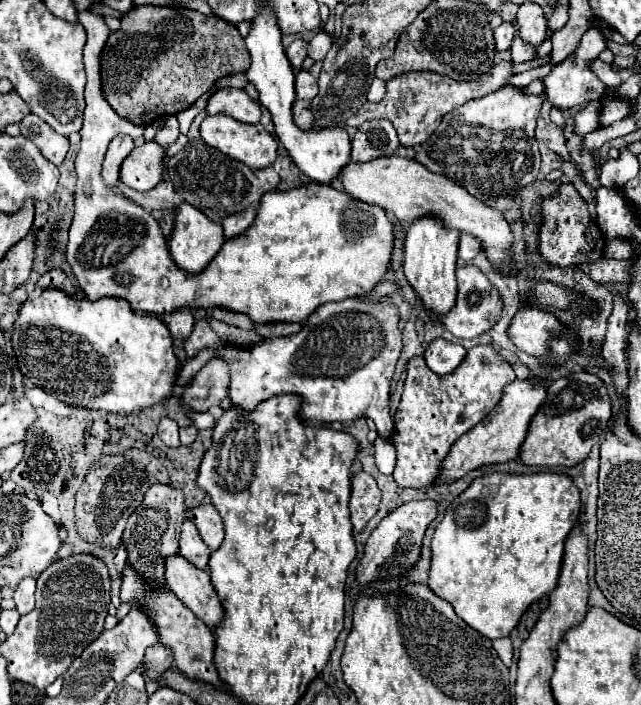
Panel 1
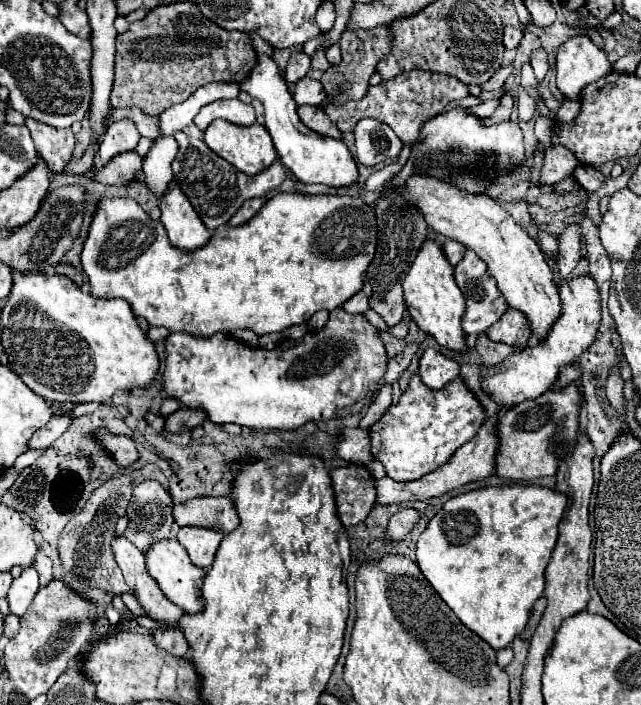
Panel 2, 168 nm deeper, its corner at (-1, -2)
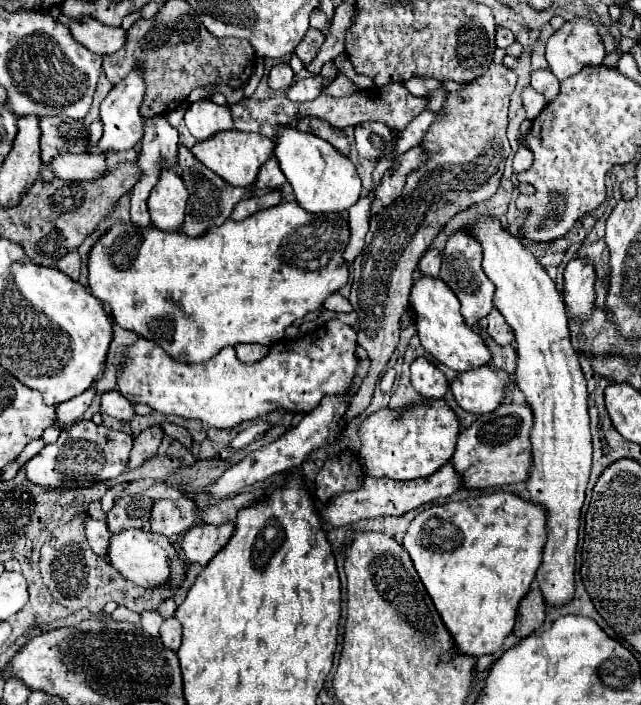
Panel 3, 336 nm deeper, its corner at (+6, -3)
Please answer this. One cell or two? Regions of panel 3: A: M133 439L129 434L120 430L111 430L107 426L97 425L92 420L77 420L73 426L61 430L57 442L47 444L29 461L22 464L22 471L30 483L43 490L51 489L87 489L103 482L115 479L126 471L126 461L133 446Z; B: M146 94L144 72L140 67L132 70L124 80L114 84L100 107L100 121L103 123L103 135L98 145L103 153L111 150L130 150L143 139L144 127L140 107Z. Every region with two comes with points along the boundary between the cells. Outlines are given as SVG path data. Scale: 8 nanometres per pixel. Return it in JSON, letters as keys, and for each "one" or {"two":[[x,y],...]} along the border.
{"A":"one","B":"one"}

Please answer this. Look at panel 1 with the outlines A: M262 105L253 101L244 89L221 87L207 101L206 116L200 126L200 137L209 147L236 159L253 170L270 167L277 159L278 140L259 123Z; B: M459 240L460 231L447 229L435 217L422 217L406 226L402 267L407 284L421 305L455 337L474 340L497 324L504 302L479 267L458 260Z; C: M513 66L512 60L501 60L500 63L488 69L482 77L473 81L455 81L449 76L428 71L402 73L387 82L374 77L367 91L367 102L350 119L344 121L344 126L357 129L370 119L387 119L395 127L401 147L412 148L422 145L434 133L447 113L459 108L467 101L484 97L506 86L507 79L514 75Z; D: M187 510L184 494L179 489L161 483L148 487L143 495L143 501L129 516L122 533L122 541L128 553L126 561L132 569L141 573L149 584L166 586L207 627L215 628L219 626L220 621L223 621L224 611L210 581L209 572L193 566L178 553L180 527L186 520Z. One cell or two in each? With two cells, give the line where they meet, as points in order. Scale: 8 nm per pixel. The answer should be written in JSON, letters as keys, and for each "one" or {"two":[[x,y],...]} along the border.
{"A":{"two":[[206,116],[221,113],[241,122],[258,123]]},"B":{"two":[[459,261],[455,268],[457,292],[454,304],[445,314],[436,317]]},"C":{"two":[[385,82],[384,95],[374,102],[367,101]]},"D":{"two":[[177,552],[170,554],[164,560],[163,576],[166,585]]}}

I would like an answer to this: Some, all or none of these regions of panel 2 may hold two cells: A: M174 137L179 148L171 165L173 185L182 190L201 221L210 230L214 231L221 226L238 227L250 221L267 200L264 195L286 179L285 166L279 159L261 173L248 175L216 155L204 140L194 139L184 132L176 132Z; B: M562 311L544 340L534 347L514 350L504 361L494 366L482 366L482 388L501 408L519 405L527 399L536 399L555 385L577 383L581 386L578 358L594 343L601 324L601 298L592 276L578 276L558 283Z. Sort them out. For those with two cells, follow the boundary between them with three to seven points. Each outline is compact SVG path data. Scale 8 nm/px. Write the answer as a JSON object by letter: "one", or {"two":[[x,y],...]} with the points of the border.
{"A":{"two":[[263,197],[248,199],[227,221],[227,225]]},"B":{"two":[[576,364],[567,365],[559,372],[556,380],[557,384]]}}

